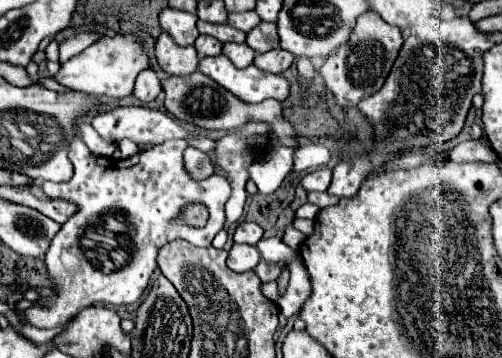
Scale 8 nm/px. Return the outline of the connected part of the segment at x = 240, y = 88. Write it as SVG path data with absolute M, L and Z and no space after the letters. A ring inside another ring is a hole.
M225 55L201 59L199 71L247 103L259 103L269 97L283 101L289 95L289 83L281 75L265 73L255 65L237 69Z

